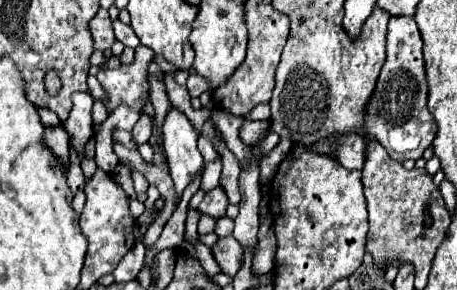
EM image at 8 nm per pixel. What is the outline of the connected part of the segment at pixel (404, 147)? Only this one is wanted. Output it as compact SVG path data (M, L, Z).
M393 16L389 20L387 60L377 80L375 94L367 104L365 126L371 134L375 134L377 142L383 142L383 148L391 154L391 158L399 162L407 158L419 160L437 134L435 118L427 110L427 80L421 46L421 34L411 16Z

